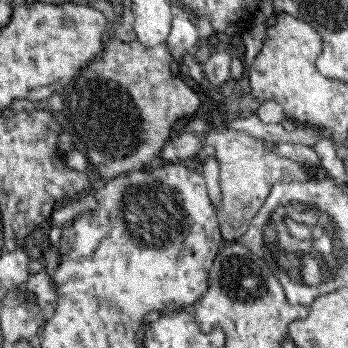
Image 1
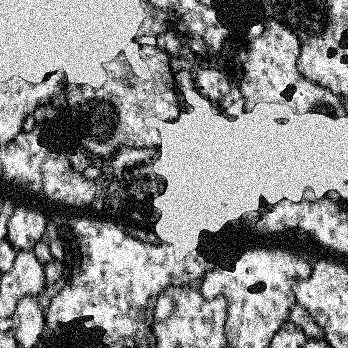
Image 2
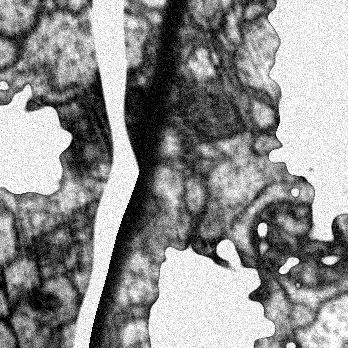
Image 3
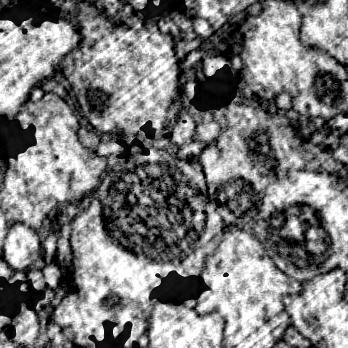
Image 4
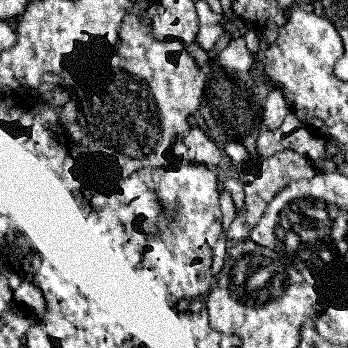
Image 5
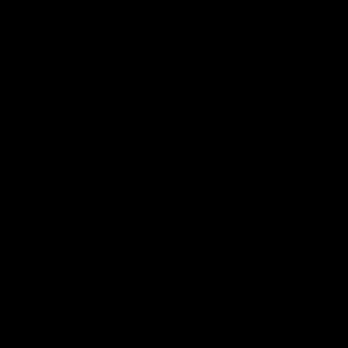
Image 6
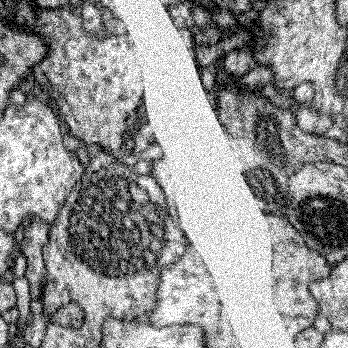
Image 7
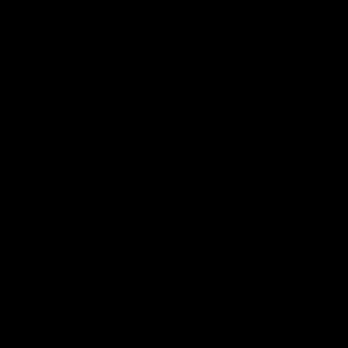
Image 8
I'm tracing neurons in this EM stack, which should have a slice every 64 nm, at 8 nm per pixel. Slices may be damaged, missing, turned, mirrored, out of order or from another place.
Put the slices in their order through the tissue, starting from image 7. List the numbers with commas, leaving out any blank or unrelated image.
7, 4, 2, 1, 3, 5

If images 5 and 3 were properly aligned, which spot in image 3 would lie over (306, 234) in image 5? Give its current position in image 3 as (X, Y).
(288, 243)

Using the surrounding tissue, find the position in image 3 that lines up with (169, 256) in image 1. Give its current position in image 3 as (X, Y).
(142, 250)

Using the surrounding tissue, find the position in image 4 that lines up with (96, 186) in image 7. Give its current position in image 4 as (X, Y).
(132, 172)

